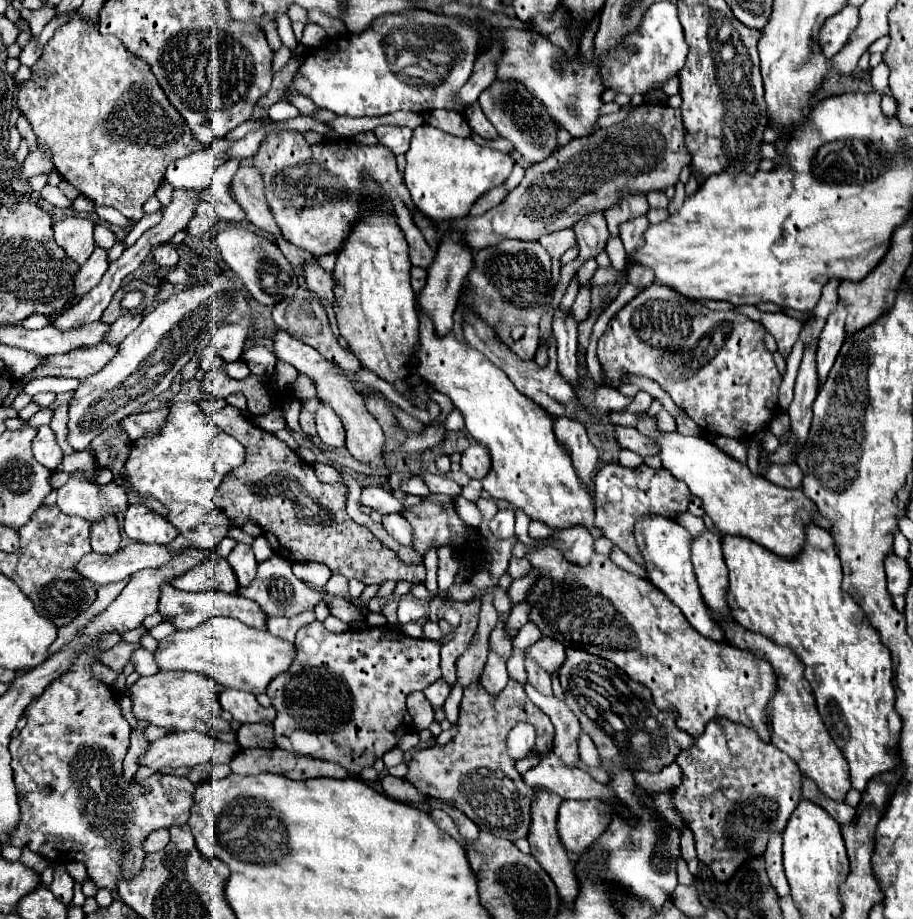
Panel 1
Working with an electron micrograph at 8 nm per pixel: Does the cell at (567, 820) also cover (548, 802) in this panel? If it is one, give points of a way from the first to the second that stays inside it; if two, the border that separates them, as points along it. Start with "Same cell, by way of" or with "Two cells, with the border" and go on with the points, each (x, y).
Two cells, with the border (564, 799), (558, 811), (557, 832), (565, 850), (577, 858)

